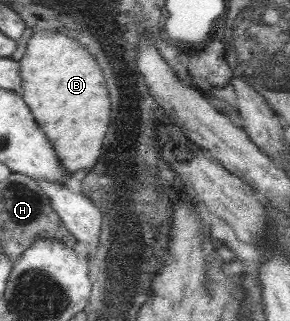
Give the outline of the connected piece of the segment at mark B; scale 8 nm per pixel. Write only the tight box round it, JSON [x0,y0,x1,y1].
[18,30,110,176]

